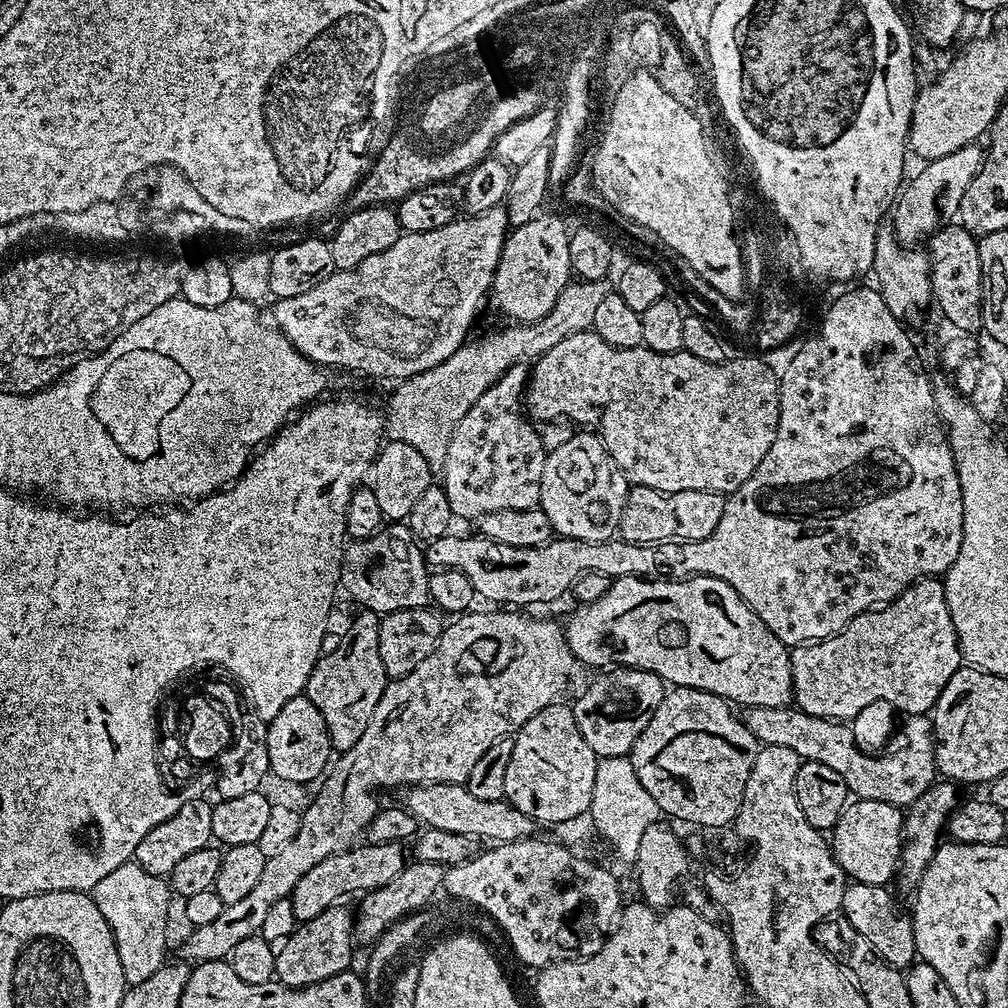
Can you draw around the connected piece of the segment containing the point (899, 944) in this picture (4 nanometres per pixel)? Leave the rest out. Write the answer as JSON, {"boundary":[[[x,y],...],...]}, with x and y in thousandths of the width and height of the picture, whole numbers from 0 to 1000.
{"boundary":[[[842,876],[835,887],[833,905],[849,927],[858,929],[863,938],[867,938],[867,942],[875,946],[877,953],[897,962],[910,951],[907,938],[907,919],[904,908],[898,902],[897,905],[893,902],[893,897],[885,890],[883,882],[884,880],[875,877]]]}

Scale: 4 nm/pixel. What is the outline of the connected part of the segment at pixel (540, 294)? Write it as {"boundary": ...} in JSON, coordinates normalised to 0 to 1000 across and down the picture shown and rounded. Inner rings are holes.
{"boundary":[[[539,212],[505,229],[486,287],[486,298],[496,305],[498,313],[505,313],[505,318],[531,319],[546,312],[550,300],[554,300],[554,292],[558,292],[568,271],[564,233],[564,227],[560,227],[554,215]],[[528,219],[532,224],[528,224]]]}

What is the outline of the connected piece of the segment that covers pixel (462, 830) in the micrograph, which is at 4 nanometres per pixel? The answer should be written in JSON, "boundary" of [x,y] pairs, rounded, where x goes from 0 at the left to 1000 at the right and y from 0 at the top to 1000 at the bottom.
{"boundary":[[[429,777],[408,779],[401,794],[400,801],[418,817],[424,821],[446,823],[449,827],[469,829],[473,834],[499,835],[502,833],[521,833],[533,824],[532,814],[518,808],[503,793],[482,796],[482,792],[474,792],[466,788],[459,778]]]}

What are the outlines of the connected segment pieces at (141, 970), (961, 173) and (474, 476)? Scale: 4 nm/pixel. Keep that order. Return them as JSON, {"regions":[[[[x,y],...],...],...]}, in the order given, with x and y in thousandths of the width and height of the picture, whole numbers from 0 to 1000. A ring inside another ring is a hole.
{"regions":[[[[117,859],[97,879],[90,883],[93,896],[99,898],[101,911],[107,912],[117,938],[117,954],[123,956],[123,971],[127,974],[144,972],[153,962],[165,955],[167,944],[166,917],[163,916],[163,900],[173,893],[172,886],[165,883],[162,869],[147,869],[137,859]]],[[[971,142],[959,143],[938,156],[920,160],[916,164],[918,167],[894,186],[883,210],[883,221],[894,242],[909,244],[912,243],[912,238],[913,241],[920,239],[925,231],[938,225],[951,211],[954,192],[958,185],[962,185],[976,157],[977,152]]],[[[516,373],[516,381],[508,381],[508,405],[504,409],[492,409],[480,425],[480,413],[472,413],[472,429],[468,429],[468,408],[464,407],[464,417],[454,419],[447,432],[443,454],[438,465],[438,483],[446,497],[448,510],[453,514],[475,516],[492,506],[526,505],[536,499],[538,467],[541,465],[543,445],[530,425],[527,416],[520,410],[520,397],[525,373]]]]}

